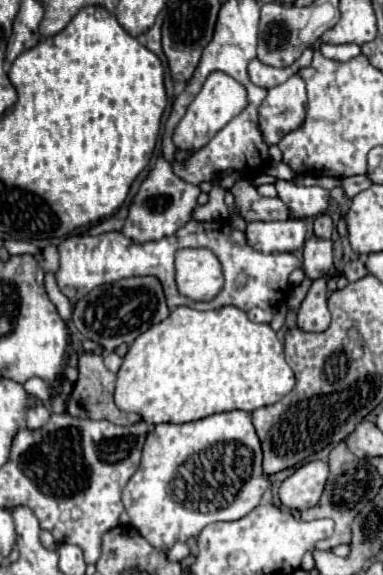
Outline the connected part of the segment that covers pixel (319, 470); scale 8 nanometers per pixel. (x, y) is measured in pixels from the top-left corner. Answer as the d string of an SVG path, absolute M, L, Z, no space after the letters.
M312 461L296 469L278 489L280 503L286 509L310 509L320 501L324 483L328 477L328 465L324 461Z

